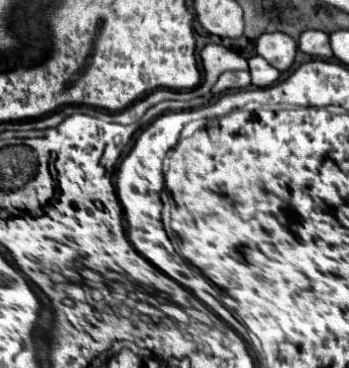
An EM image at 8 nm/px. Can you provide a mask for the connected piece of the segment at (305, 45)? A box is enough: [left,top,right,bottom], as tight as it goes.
[299,31,333,59]

